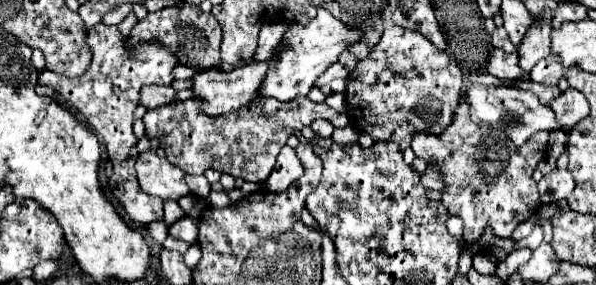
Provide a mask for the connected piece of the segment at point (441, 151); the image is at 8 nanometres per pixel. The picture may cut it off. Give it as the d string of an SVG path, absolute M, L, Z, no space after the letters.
M463 103L457 105L457 111L453 111L453 121L445 133L417 133L417 137L413 137L411 147L415 155L425 161L435 159L441 165L443 179L447 183L441 199L449 213L465 223L465 251L471 251L471 245L483 235L485 227L491 227L499 237L511 237L517 225L535 215L541 201L537 183L531 175L537 163L545 157L547 139L549 131L539 131L531 135L525 145L515 147L501 129L473 123L469 109Z

